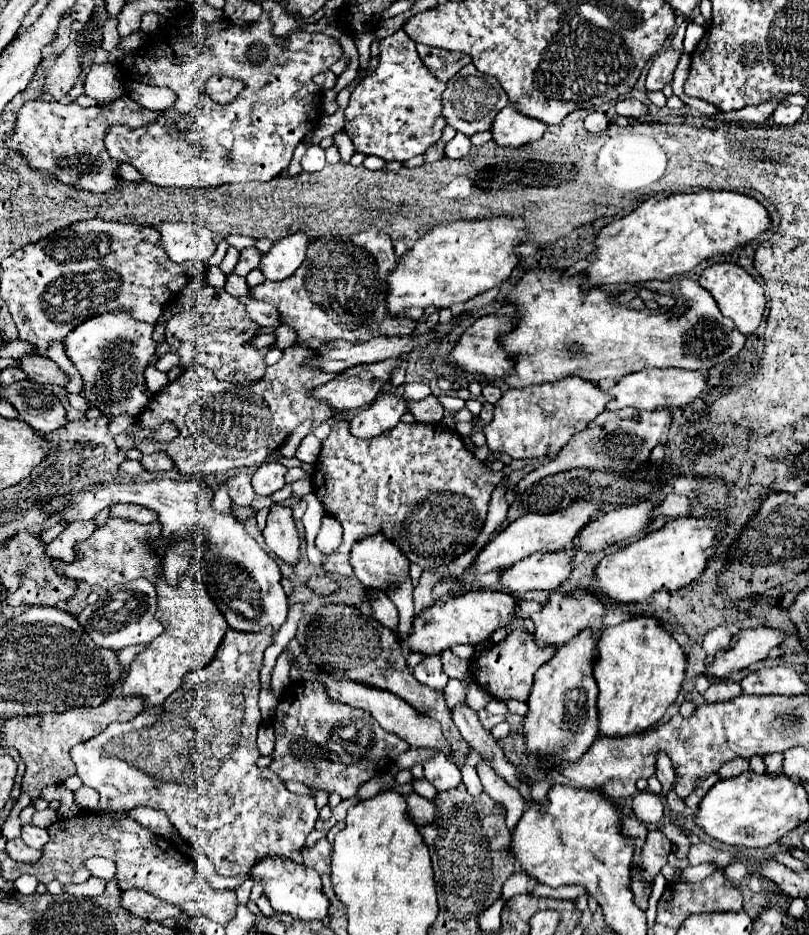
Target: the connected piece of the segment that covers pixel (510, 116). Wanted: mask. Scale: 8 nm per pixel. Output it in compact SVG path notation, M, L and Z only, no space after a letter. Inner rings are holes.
M509 103L493 121L493 139L503 147L521 147L537 141L545 129L547 125L543 121L523 115L513 103Z

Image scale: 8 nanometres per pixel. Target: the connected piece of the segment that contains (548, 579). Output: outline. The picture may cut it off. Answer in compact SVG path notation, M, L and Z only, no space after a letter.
M571 549L533 553L501 571L501 585L513 593L525 593L533 589L553 591L569 577L573 569L573 557L575 553Z

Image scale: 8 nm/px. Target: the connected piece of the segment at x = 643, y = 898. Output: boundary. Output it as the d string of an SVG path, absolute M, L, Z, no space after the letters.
M633 881L633 883L631 883L631 891L633 891L633 895L635 895L637 905L645 911L645 909L647 909L647 899L649 899L649 895L651 895L649 885L645 885L645 883L641 883L641 881Z

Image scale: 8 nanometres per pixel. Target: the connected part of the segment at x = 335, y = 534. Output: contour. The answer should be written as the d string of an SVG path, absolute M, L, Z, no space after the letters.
M323 517L323 525L317 535L317 547L323 553L333 553L341 545L341 537L343 537L341 523L333 517Z

